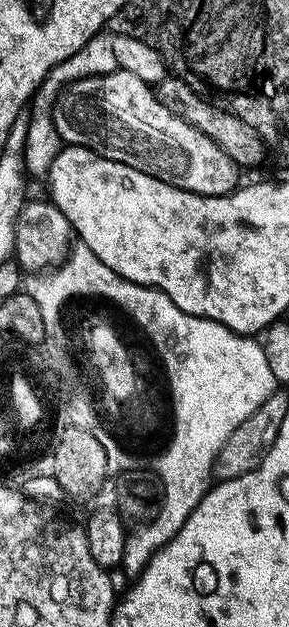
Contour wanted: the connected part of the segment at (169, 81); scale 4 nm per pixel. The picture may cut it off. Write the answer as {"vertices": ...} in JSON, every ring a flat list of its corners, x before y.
{"vertices":[[166,75,164,79,157,82,155,93,162,104,171,109,176,117,181,117,187,123,191,123,191,127,203,131,203,135,207,135,219,147,223,147,225,154,232,161,237,162,238,166,259,164,264,159,265,153,267,154,267,146,258,137,256,131,247,127,247,123,239,120,236,113,226,111,224,108,221,110,219,106,212,105,207,98,200,97,189,84,188,80,182,79,180,76]]}

